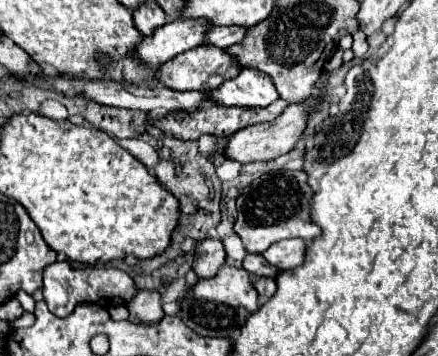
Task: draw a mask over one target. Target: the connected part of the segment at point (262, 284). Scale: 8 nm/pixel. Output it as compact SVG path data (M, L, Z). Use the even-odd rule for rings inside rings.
M258 277L258 279L254 281L254 287L256 287L258 293L260 293L260 303L264 303L264 301L270 299L270 297L274 297L274 293L278 291L276 281L270 279L270 277Z

